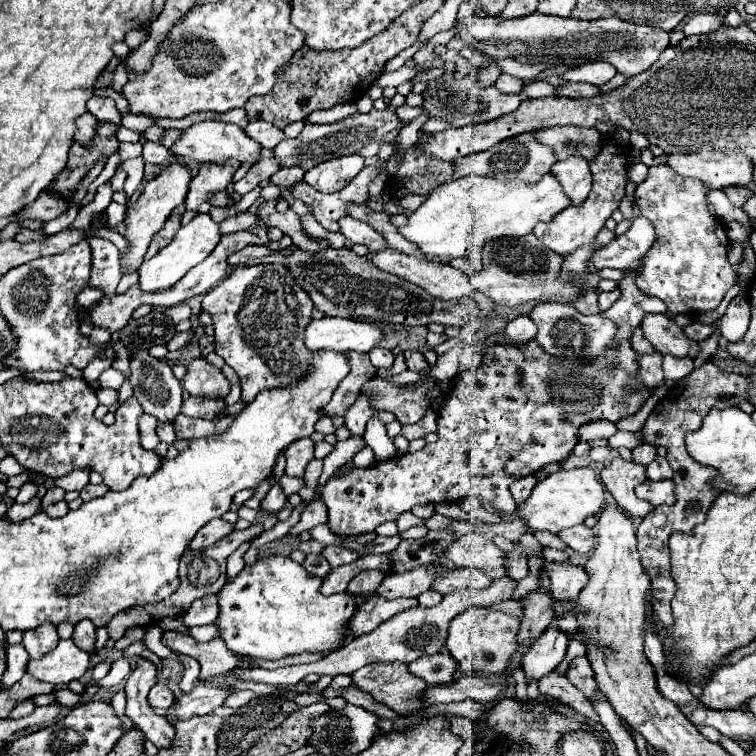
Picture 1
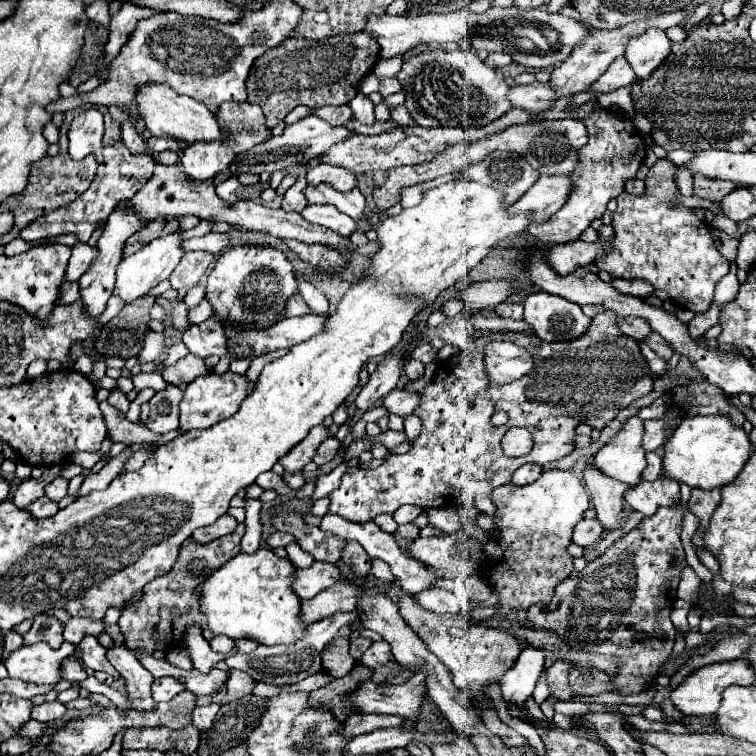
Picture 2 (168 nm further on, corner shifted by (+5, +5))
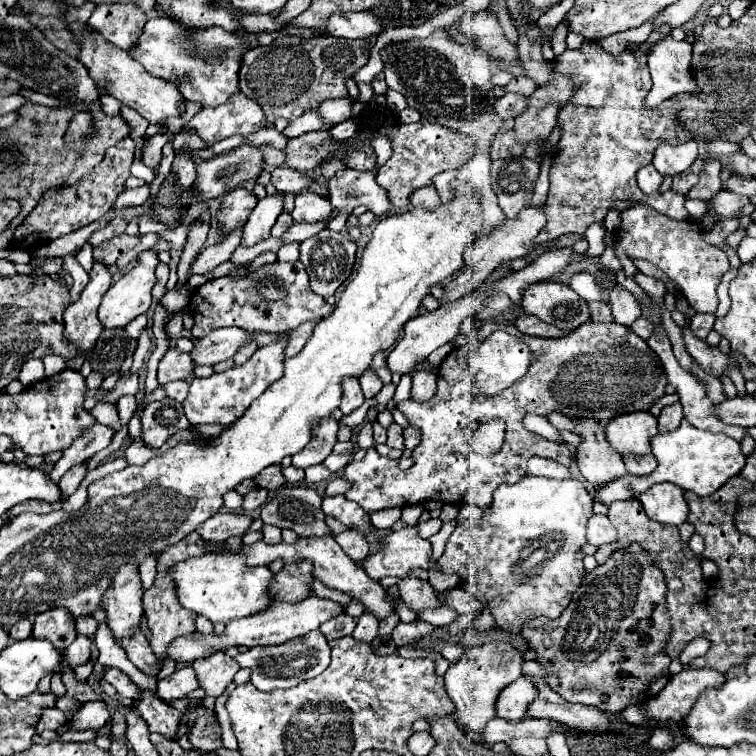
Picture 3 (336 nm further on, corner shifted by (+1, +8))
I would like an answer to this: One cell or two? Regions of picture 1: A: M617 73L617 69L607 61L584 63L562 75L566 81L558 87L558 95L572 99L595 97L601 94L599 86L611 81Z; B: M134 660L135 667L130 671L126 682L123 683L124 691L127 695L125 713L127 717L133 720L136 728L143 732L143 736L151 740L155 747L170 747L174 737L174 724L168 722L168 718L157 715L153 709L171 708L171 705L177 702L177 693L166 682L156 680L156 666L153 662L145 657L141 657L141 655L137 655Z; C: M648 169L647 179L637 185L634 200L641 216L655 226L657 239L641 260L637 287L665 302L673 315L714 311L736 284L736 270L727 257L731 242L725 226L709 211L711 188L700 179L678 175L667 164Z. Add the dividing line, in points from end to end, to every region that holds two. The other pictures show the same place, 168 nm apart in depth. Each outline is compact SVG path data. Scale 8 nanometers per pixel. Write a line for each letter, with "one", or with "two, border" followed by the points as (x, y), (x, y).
A: two, border (565, 81), (586, 81), (598, 86)
B: two, border (157, 681), (148, 690), (147, 694), (147, 702), (152, 709)
C: one

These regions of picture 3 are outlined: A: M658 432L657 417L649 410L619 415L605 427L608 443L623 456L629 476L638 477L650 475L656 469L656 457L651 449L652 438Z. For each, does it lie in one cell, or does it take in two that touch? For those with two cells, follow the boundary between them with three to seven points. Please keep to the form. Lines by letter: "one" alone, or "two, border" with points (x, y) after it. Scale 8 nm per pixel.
A: two, border (650, 454), (634, 455), (632, 453), (624, 453), (622, 455)

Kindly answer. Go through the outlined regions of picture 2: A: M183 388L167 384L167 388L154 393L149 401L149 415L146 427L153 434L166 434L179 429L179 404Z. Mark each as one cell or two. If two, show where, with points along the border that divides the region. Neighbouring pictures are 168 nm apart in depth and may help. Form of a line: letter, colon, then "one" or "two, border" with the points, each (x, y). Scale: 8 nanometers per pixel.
A: one

